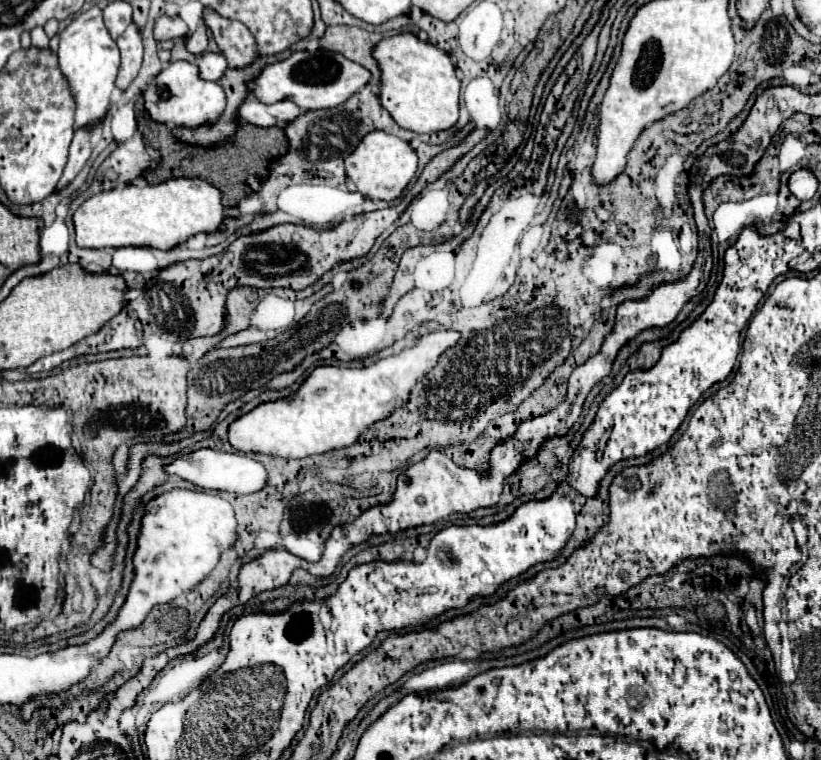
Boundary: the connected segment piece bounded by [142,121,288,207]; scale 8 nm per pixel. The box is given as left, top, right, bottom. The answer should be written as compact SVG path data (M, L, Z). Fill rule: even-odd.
M242 121L238 125L236 133L230 139L226 139L224 143L214 145L214 147L198 147L198 145L176 143L172 131L168 131L166 127L160 127L160 125L158 127L148 127L146 135L144 135L144 141L160 153L158 165L146 169L144 175L142 175L150 185L162 183L162 181L172 179L172 177L204 179L210 185L222 189L222 205L224 207L236 207L238 201L246 197L244 187L246 187L248 173L264 177L268 161L284 155L286 149L288 149L288 141L286 141L282 129L278 129L278 127L264 129L264 127L250 125L246 121Z

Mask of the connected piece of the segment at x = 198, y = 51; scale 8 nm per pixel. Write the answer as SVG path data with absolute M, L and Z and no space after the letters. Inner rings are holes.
M200 23L198 29L188 35L186 47L188 47L188 51L192 51L194 55L202 55L202 53L206 51L206 47L208 47L208 37L206 37L206 27L204 27L204 23Z

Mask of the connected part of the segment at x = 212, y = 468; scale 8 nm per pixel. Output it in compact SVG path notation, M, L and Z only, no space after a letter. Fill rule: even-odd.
M198 449L194 453L188 453L164 465L164 473L178 475L206 491L222 489L222 491L232 491L232 493L254 493L254 491L260 491L266 483L266 469L258 461L250 459L246 453L226 453L218 449Z

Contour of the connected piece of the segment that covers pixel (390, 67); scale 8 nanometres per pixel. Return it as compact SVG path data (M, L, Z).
M400 33L376 43L372 57L380 69L380 105L400 127L416 133L432 133L448 129L458 121L460 81L454 75L454 63L444 51L412 33Z

